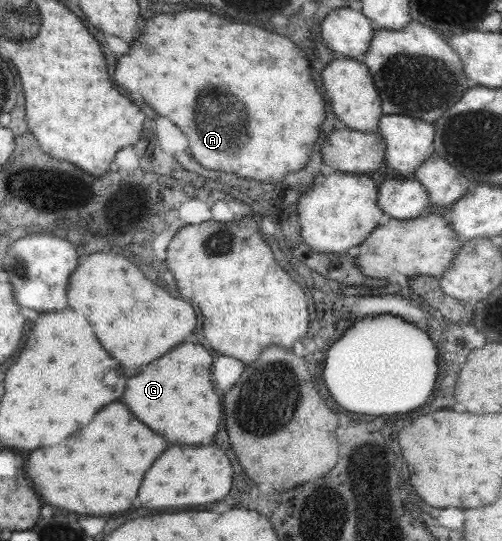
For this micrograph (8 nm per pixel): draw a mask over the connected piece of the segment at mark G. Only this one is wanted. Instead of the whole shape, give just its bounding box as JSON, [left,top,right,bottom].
[122,342,222,446]

